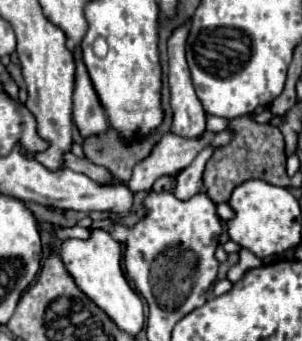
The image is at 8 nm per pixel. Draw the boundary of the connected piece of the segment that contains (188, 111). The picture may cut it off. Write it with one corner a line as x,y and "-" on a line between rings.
191,21
179,25
169,41
169,87
173,107
173,133
181,137
199,137
205,131
205,111
195,95
191,73
185,61
185,41
191,29

